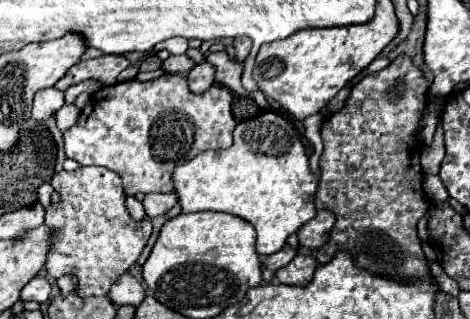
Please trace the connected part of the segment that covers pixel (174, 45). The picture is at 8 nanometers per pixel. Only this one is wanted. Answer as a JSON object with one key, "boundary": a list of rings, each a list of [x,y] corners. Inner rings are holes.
{"boundary":[[[167,38],[163,42],[159,42],[153,52],[159,52],[159,50],[167,50],[169,54],[183,54],[187,50],[187,38]]]}

